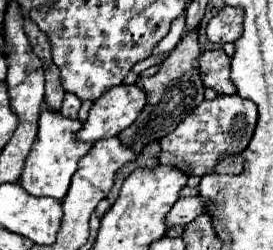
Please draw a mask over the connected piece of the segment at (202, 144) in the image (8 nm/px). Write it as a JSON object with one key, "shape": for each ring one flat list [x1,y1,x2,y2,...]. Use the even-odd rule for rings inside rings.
{"shape":[[216,95,214,99,204,99,172,133,160,139,160,163,180,169,186,175,204,175,214,169,218,155,234,155,244,151,254,127,256,127,256,105,240,95]]}

